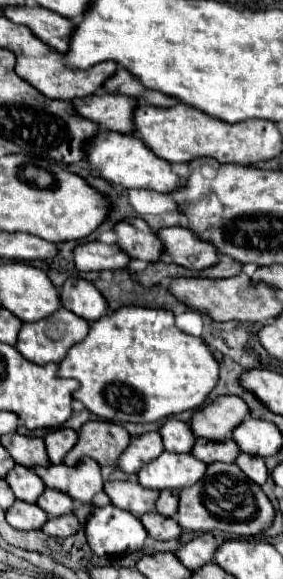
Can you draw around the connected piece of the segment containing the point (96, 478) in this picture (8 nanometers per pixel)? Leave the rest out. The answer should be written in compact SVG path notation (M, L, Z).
M82 459L76 467L68 467L64 463L34 467L34 473L44 481L46 487L64 491L82 503L92 503L92 497L104 487L100 465L94 459Z

